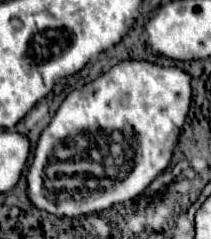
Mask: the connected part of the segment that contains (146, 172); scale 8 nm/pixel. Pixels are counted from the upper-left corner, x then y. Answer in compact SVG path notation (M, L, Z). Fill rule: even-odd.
M123 61L115 65L111 71L101 75L99 79L75 89L65 97L61 107L57 109L51 123L41 131L37 139L37 147L33 153L33 163L27 171L27 197L33 207L53 213L57 217L81 217L91 215L103 209L109 209L115 203L125 203L137 197L171 161L173 149L177 145L179 131L187 117L191 105L191 77L179 67L161 67L147 61ZM121 131L123 135L135 135L139 141L139 157L137 157L137 173L129 173L123 181L115 183L111 189L95 191L93 195L75 201L55 201L47 197L43 189L43 169L49 165L53 157L55 145L77 135L77 133L113 133Z

